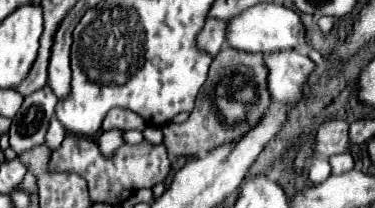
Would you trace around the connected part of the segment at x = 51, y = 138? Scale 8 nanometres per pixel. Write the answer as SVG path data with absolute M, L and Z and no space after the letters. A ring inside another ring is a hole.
M53 117L51 125L49 125L49 129L47 129L47 135L45 135L45 145L47 145L51 151L55 151L55 149L61 145L63 137L65 137L65 129L63 129L61 123Z

